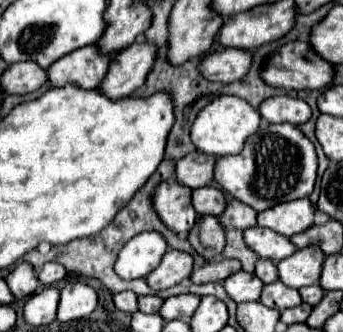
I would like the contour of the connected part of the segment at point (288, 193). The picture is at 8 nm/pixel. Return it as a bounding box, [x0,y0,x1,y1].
[215,124,317,212]

